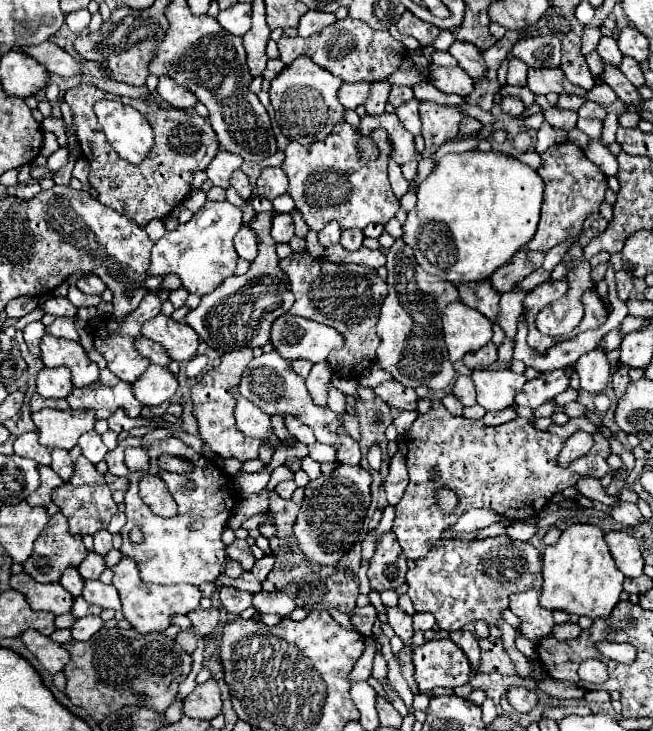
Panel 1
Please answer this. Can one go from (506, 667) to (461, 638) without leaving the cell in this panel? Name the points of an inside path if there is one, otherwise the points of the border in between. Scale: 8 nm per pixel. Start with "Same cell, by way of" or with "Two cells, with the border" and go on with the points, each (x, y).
Two cells, with the border (477, 639), (481, 651), (481, 665), (479, 666), (479, 672)

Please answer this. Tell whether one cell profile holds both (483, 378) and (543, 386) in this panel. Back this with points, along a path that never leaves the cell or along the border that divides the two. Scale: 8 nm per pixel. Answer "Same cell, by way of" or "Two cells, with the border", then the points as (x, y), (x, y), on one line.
Two cells, with the border (515, 404), (516, 395), (518, 395), (518, 393), (522, 391), (524, 385), (529, 380)

